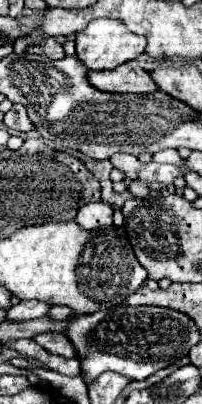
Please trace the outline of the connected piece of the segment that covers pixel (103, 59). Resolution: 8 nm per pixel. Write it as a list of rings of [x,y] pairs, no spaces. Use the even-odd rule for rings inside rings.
[[[95,18],[93,22],[87,24],[85,30],[75,34],[75,44],[77,44],[77,56],[79,60],[89,68],[89,70],[113,70],[119,64],[137,58],[143,54],[147,40],[143,36],[133,34],[123,22],[113,20],[113,18]]]

